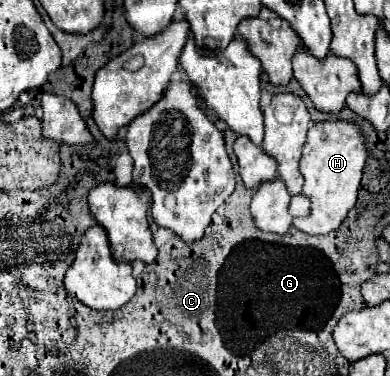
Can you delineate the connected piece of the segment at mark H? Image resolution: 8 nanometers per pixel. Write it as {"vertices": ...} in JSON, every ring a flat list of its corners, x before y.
{"vertices":[[320,121,308,129,308,141,302,149,300,171,304,175,302,193,310,197,312,207,306,217,296,217,294,227,308,235,326,235,340,227,346,213,356,205,360,179,368,161,368,145,362,129,352,121]]}

